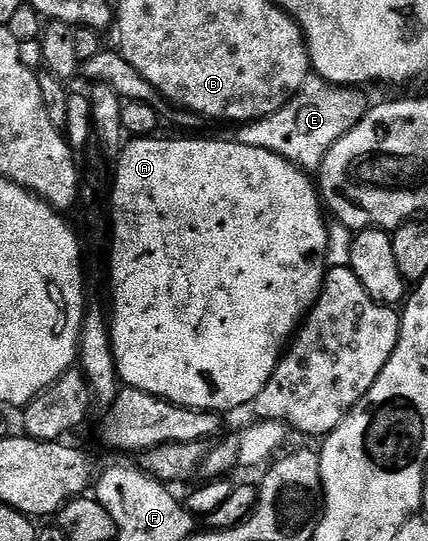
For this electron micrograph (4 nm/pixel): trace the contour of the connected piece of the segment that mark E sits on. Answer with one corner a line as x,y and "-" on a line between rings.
310,72
298,94
274,115
229,128
220,132
218,138
238,145
254,146
255,149
270,150
296,167
314,172
319,169
330,146
353,129
368,112
370,101
361,92
357,87
332,84

